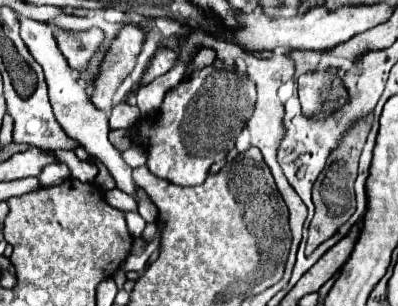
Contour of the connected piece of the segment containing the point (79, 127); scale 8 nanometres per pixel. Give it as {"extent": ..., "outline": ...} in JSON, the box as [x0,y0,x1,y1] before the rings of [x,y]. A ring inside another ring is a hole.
{"extent":[18,16,136,196],"outline":[[[18,16],[20,18],[20,36],[26,42],[30,54],[34,56],[34,60],[44,68],[44,76],[46,76],[46,84],[48,84],[48,94],[50,94],[50,102],[54,108],[54,116],[60,122],[60,126],[64,128],[64,132],[74,138],[76,142],[80,142],[80,146],[94,156],[96,160],[100,160],[108,172],[112,174],[112,178],[116,180],[116,186],[128,194],[134,196],[136,184],[132,180],[132,168],[122,160],[122,154],[110,144],[108,140],[108,114],[104,114],[102,110],[98,110],[92,104],[90,94],[84,88],[84,82],[80,82],[78,72],[74,72],[66,58],[62,58],[62,52],[58,50],[58,42],[54,42],[54,30],[50,24],[26,18],[26,16]]]}

